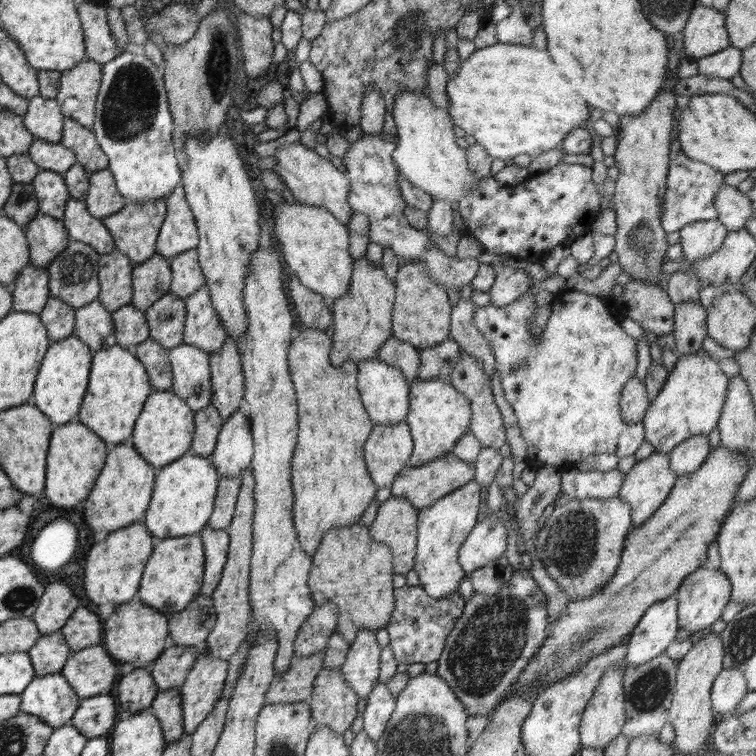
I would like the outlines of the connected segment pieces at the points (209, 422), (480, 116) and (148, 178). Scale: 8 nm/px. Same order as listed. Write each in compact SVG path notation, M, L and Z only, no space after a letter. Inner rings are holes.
M212 404L196 411L194 440L189 453L202 457L212 455L223 424L219 411Z
M497 43L477 48L468 58L461 60L459 69L453 75L449 75L446 94L450 102L449 115L452 122L474 136L490 156L504 161L522 153L535 158L542 152L560 149L564 137L578 127L586 129L586 122L590 118L586 100L580 100L572 84L564 80L560 68L554 64L548 52L536 50L532 44Z
M131 49L102 65L101 85L96 99L92 131L98 146L108 157L107 168L114 175L118 192L127 202L145 202L153 198L163 198L182 182L182 172L176 161L176 150L172 143L172 123L163 69L155 65L146 54L141 50Z

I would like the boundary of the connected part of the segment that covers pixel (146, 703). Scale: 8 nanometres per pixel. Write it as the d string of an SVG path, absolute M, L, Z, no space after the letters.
M144 667L123 675L118 682L118 702L126 715L149 710L157 694L156 683Z

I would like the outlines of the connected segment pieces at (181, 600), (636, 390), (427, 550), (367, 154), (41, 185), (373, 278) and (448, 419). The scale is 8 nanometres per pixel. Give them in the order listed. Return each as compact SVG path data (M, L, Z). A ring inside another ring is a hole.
M199 534L162 539L143 570L136 598L167 617L181 614L201 592L204 563L203 542Z
M637 376L630 377L628 384L624 384L620 400L620 414L626 424L638 424L644 420L646 410L651 402L643 382Z
M472 480L417 512L417 553L413 569L418 572L421 587L432 598L442 598L458 590L460 582L467 576L460 566L458 553L461 544L478 524L480 489L481 485Z
M364 134L361 138L349 144L342 162L346 167L346 177L349 181L348 204L352 210L361 212L368 217L368 236L380 246L388 247L407 262L420 261L425 264L431 277L446 290L462 288L470 284L481 263L476 257L457 259L446 255L434 241L428 238L422 230L408 224L403 215L405 200L398 186L399 169L393 161L392 153L396 148L395 141L380 134Z
M40 171L30 183L36 193L39 212L62 220L65 204L70 199L63 176L56 172Z
M360 257L352 263L348 290L334 299L332 320L334 334L330 362L339 367L345 360L357 362L377 359L378 349L388 337L392 337L392 311L395 301L395 284L386 276L382 267Z
M418 380L409 386L409 390L410 410L406 416L406 423L414 442L414 452L407 466L418 467L451 453L456 442L469 432L472 407L466 396L456 391L452 385L438 380Z

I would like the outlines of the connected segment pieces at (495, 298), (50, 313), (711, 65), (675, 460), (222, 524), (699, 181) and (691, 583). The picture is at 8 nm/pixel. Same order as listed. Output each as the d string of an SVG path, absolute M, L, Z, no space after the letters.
M494 265L495 281L488 291L490 304L506 306L526 293L533 283L524 269L512 269L506 265Z
M50 297L40 318L51 342L62 340L73 334L76 308L60 298Z
M732 46L697 59L698 75L728 79L736 76L741 67L741 50Z
M690 436L669 453L670 468L677 476L693 474L697 468L700 468L704 460L708 459L710 452L708 436Z
M241 475L220 477L213 514L208 520L207 526L214 530L220 530L226 529L231 524L241 484Z
M677 131L671 138L669 152L669 172L667 176L666 199L661 204L661 225L666 232L676 232L685 224L700 220L716 220L718 211L714 206L715 194L724 183L726 174L715 170L713 166L688 158L681 149L677 139Z
M700 567L680 583L679 589L674 596L678 601L679 628L693 633L701 628L711 626L721 617L726 605L731 600L731 582L719 569Z

